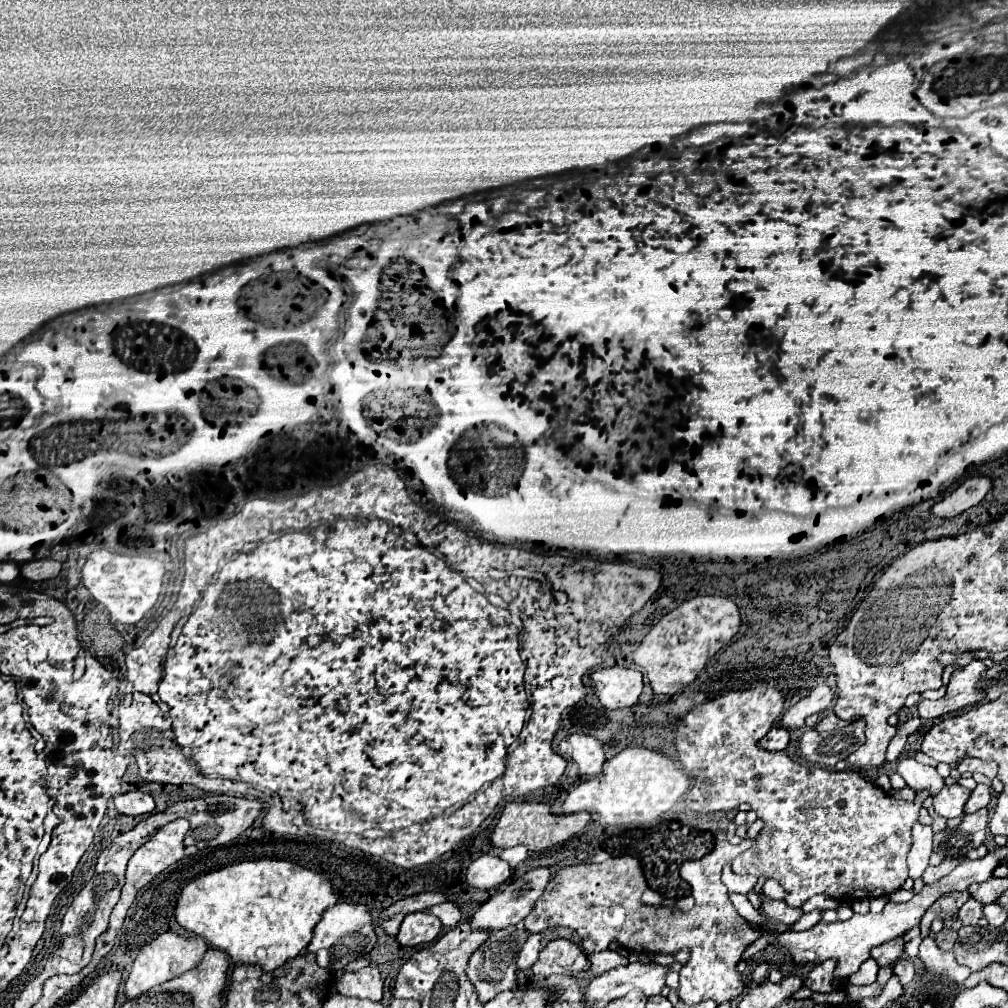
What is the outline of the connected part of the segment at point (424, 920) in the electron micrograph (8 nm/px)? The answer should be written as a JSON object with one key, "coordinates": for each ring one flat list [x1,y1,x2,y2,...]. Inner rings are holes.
{"coordinates":[[412,912,404,918,398,942,402,946,420,946,436,940,436,936,442,932,442,922,430,914,430,912]]}

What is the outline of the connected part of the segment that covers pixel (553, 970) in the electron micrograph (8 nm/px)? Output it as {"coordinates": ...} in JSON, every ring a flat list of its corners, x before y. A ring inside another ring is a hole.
{"coordinates":[[558,938,548,942,548,946,540,952,538,960,532,964,532,972,542,978,548,978,552,974,576,976,578,972,584,970,582,960,584,952,580,946,566,938]]}

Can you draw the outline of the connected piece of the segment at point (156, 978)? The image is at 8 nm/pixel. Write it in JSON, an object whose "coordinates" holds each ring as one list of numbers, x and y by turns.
{"coordinates":[[174,932,160,934,150,944,146,944,140,950,138,958,134,960,130,976,126,980,126,996,128,998,136,998,142,992,150,990,152,986,164,984,170,978,176,978,176,976,180,976,180,974,196,968,206,950,208,950,208,944,204,940,200,940,200,936,180,936,180,934,174,934]]}

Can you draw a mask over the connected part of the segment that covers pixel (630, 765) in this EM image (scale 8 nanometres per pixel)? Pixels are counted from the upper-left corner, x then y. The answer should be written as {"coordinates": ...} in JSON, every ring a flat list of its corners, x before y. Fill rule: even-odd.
{"coordinates":[[626,748,606,764,600,776,576,786,562,804,562,810,564,814,586,810,610,826,652,826,662,812,668,812,688,788,690,776,684,774,668,756,648,748]]}

